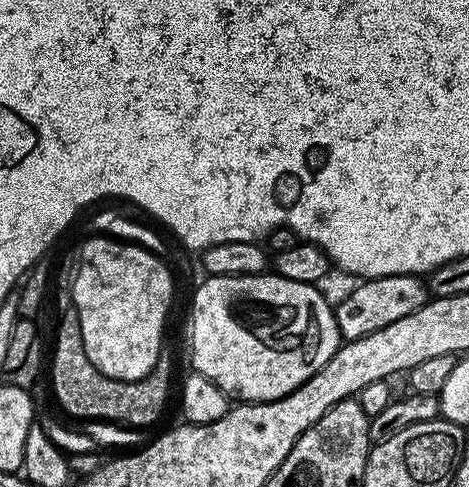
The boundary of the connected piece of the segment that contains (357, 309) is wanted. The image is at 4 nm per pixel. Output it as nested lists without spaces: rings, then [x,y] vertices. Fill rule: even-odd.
[[[420,275],[375,276],[362,279],[358,284],[361,285],[351,289],[335,304],[337,329],[341,331],[342,341],[375,334],[375,330],[383,326],[391,326],[391,322],[399,322],[399,318],[407,318],[407,314],[415,314],[415,310],[428,304],[431,299],[426,281]]]

